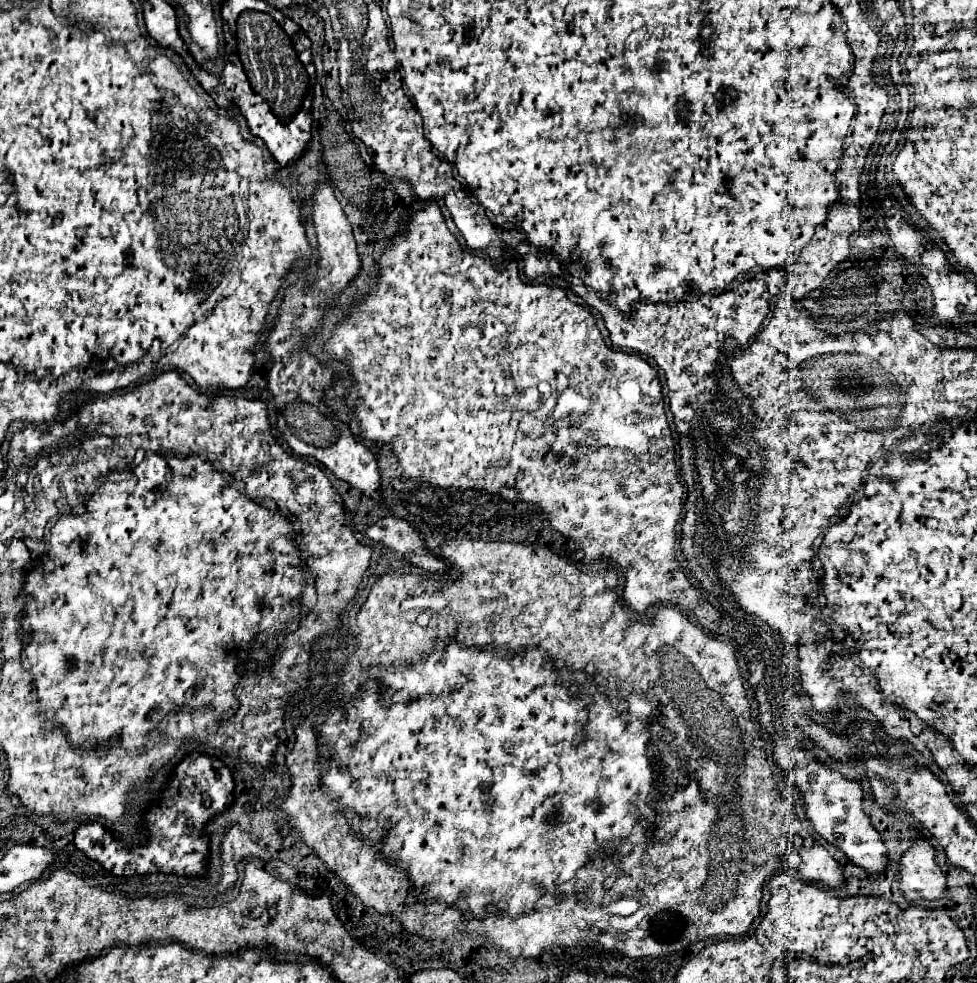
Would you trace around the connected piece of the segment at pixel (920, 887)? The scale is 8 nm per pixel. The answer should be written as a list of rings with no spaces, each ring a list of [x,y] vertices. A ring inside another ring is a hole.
[[[918,839],[901,859],[899,887],[909,903],[935,901],[947,891],[947,879],[935,861],[935,849],[927,839]]]

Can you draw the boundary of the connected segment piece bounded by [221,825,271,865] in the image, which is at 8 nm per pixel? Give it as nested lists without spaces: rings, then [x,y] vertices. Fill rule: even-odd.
[[[231,827],[225,837],[223,837],[223,845],[221,845],[221,859],[223,865],[237,865],[247,857],[257,857],[261,861],[269,861],[271,855],[261,849],[257,843],[253,843],[249,839],[249,835],[245,831],[241,831],[239,827]]]

